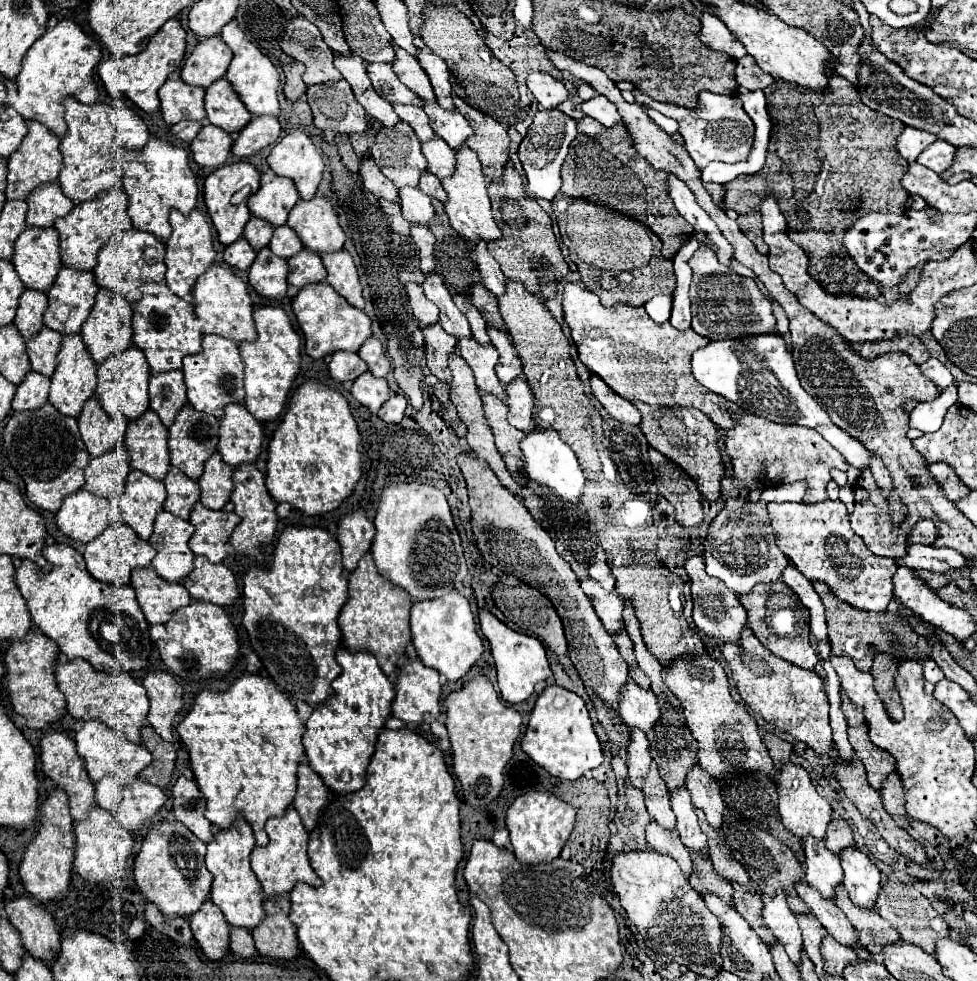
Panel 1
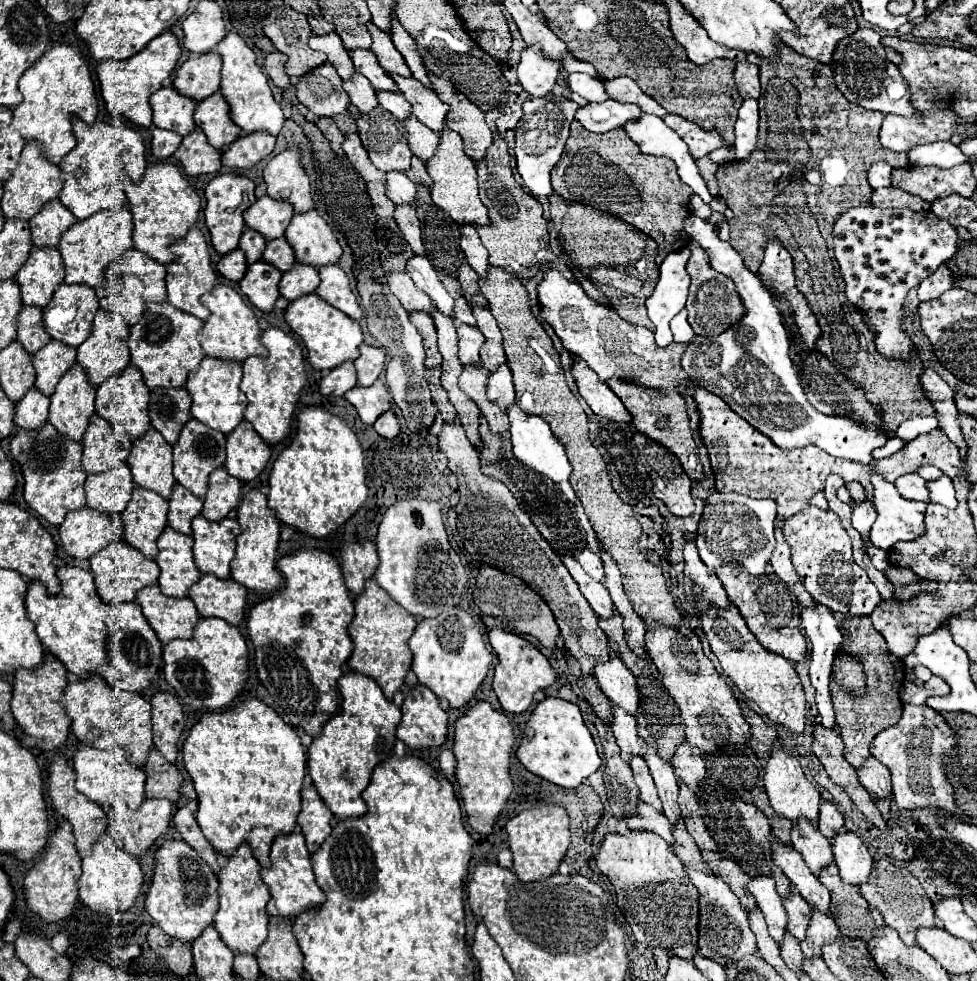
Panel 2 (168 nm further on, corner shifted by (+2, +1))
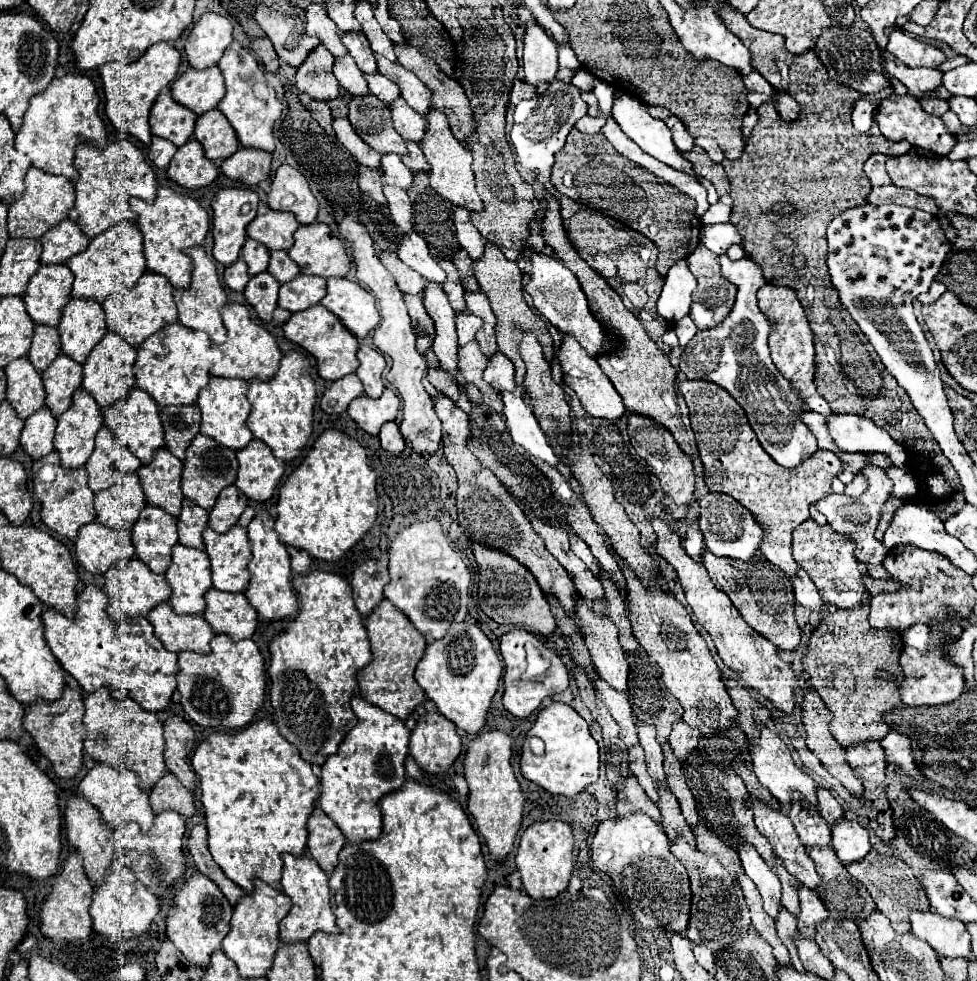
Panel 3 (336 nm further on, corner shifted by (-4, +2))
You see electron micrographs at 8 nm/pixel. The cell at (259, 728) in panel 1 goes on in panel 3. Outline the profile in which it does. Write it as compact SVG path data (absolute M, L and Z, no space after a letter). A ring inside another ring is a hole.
M270 719L254 721L242 729L214 731L204 739L192 755L194 771L200 779L202 807L208 827L208 849L222 871L236 881L246 893L250 893L252 879L258 877L270 887L280 889L282 857L280 853L302 855L306 851L306 819L314 809L314 801L320 795L318 777L312 773L312 765L298 755L298 749L280 735L276 723Z

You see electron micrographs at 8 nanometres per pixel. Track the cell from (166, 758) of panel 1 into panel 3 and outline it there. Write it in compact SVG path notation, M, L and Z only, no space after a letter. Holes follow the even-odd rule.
M166 771L166 777L162 777L162 781L158 781L154 785L154 789L150 791L150 805L154 813L172 809L178 811L182 817L192 817L196 813L194 807L194 797L192 791L186 789L176 777L174 773Z

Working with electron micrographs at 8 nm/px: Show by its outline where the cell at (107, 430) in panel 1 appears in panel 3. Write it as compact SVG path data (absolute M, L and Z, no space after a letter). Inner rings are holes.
M102 427L96 435L96 447L86 463L90 477L90 489L106 489L114 485L124 473L134 473L140 467L140 459L118 443L108 427Z

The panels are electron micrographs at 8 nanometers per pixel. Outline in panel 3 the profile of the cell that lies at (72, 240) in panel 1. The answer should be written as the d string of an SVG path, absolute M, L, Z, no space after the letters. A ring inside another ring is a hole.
M120 221L110 225L104 233L90 239L86 251L70 257L66 265L74 273L72 297L90 297L96 301L104 301L110 293L130 289L146 271L144 265L144 251L142 251L142 233L136 223Z

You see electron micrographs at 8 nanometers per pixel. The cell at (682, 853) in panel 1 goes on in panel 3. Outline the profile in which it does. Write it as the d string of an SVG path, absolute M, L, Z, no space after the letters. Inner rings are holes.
M634 777L626 779L622 787L618 787L618 803L616 803L616 811L620 817L628 817L630 813L646 813L648 817L652 817L656 823L662 821L660 809L654 801L650 801L650 797L646 797L644 789L638 785L638 781Z

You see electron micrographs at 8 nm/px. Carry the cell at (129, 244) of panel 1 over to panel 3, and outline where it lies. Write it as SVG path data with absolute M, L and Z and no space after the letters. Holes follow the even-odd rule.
M146 271L138 285L124 293L112 293L104 303L104 313L106 313L106 327L120 333L126 343L132 347L138 347L146 337L156 333L164 323L172 323L176 317L176 303L174 303L174 287L170 281L154 271Z

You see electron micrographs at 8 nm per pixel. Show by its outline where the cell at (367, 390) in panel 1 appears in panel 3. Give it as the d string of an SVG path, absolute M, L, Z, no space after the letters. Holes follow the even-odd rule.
M384 389L382 397L370 399L368 395L356 397L348 407L348 415L370 435L378 435L382 423L394 421L398 415L398 397L392 389Z

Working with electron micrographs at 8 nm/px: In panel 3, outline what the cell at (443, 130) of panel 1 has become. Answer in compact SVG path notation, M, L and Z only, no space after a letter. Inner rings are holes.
M376 55L376 61L378 61L378 71L386 75L390 81L394 81L396 85L400 85L402 97L414 111L426 115L432 109L432 91L414 73L402 69L400 63L388 61L386 57Z

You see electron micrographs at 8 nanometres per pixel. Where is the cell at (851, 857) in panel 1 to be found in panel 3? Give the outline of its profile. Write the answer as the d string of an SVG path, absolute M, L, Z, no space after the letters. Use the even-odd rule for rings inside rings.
M842 819L832 827L832 847L844 865L862 861L870 853L868 831L856 821Z

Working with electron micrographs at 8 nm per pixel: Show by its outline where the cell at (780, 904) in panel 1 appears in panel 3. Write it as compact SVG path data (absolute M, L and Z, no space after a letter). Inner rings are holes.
M740 845L740 861L744 867L744 873L756 883L762 901L764 901L764 911L776 919L780 911L780 881L774 875L774 871L766 865L766 861L756 853L754 847L750 845Z

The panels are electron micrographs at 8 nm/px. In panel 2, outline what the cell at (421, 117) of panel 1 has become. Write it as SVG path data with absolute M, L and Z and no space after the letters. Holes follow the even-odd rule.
M376 90L376 98L378 98L378 104L380 104L384 110L392 112L398 120L404 120L404 118L410 116L410 112L412 112L408 100L406 100L398 90L394 90L394 92Z

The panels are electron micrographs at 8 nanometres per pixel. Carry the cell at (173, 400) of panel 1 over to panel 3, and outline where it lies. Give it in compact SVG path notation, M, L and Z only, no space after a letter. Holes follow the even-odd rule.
M166 405L160 409L160 419L164 425L166 447L178 459L184 459L186 447L198 435L200 427L198 405Z

